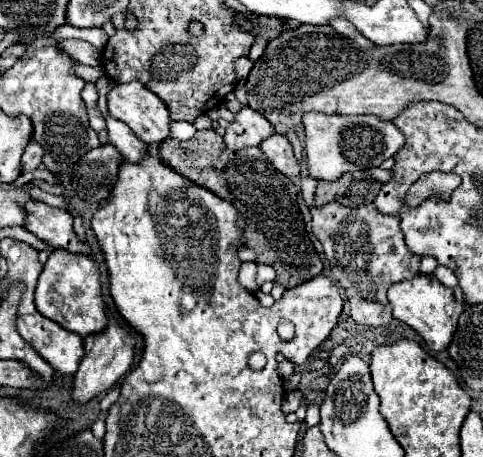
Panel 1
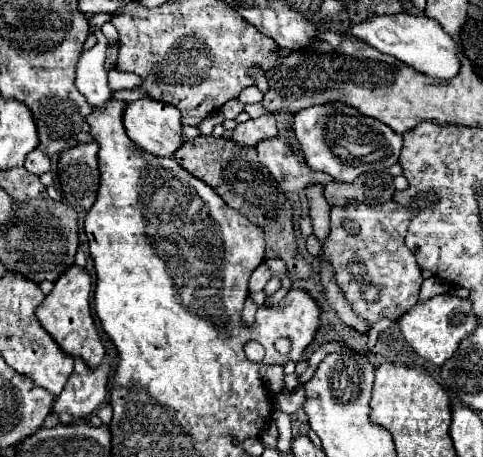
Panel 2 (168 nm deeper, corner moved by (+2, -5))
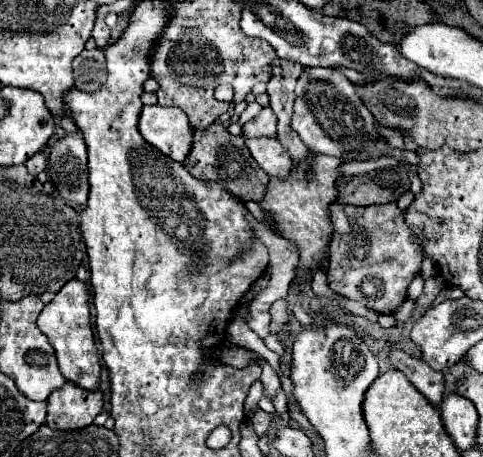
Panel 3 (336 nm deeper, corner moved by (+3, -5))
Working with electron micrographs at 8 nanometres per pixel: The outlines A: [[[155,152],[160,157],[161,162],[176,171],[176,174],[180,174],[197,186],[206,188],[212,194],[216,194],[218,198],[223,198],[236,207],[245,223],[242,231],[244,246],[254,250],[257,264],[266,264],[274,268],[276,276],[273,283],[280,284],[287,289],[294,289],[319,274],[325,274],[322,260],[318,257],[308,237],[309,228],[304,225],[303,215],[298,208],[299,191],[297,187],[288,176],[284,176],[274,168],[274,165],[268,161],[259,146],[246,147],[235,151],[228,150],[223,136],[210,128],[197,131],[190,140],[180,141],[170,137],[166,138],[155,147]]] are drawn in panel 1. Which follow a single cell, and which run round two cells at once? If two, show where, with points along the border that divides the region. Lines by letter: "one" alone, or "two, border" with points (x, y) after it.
A: one

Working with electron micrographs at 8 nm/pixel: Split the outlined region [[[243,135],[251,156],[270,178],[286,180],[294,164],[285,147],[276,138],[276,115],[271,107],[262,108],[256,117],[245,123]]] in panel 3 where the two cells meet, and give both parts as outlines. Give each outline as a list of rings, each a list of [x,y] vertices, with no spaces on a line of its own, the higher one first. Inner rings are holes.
[[[265,106],[256,117],[245,123],[242,127],[242,137],[245,140],[257,137],[276,138],[276,115],[274,115],[271,107]]]
[[[257,137],[247,139],[246,145],[251,156],[259,167],[270,178],[286,180],[293,172],[294,164],[285,147],[281,146],[277,138]]]

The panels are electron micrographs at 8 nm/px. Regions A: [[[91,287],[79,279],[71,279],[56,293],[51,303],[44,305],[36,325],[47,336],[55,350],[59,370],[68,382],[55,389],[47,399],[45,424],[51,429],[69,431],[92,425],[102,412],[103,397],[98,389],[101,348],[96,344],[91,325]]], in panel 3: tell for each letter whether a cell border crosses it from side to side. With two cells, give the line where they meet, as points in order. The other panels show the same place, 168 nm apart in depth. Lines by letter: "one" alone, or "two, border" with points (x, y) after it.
A: two, border (68, 382), (76, 382), (87, 389), (97, 388)

